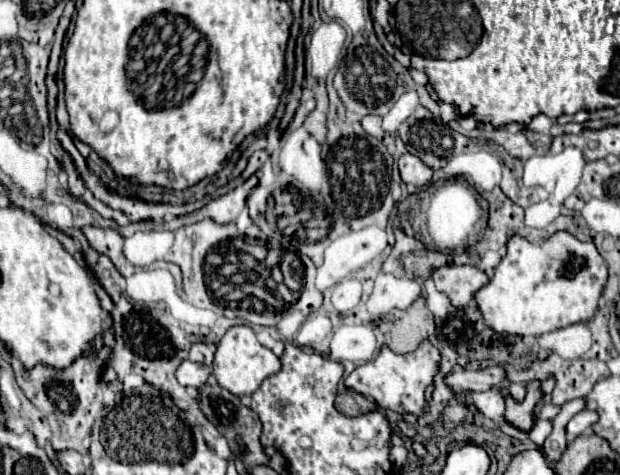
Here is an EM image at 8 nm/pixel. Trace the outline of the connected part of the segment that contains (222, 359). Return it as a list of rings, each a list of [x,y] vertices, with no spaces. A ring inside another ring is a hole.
[[[243,324],[233,326],[225,332],[225,336],[221,338],[221,342],[217,346],[215,360],[213,360],[213,374],[215,374],[217,382],[237,396],[241,396],[241,394],[251,396],[261,386],[261,382],[267,376],[275,374],[279,368],[281,368],[279,358],[269,348],[261,346],[255,338],[255,332]]]

